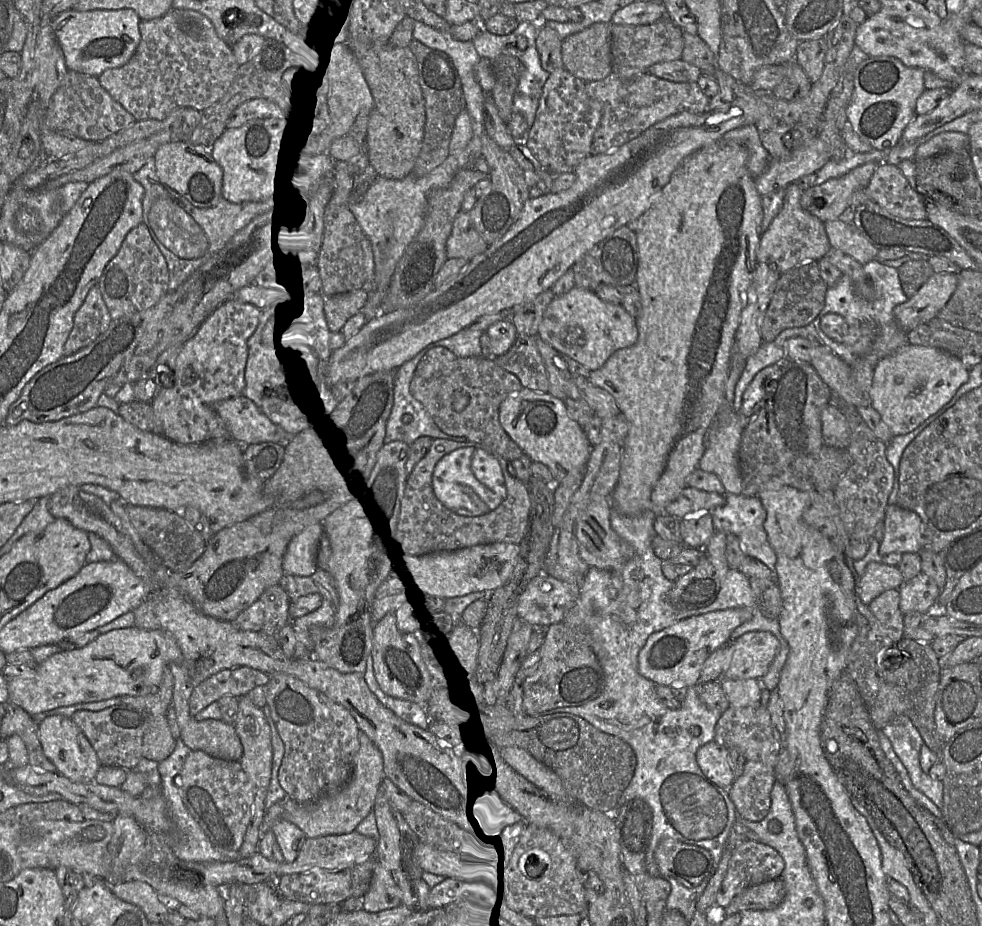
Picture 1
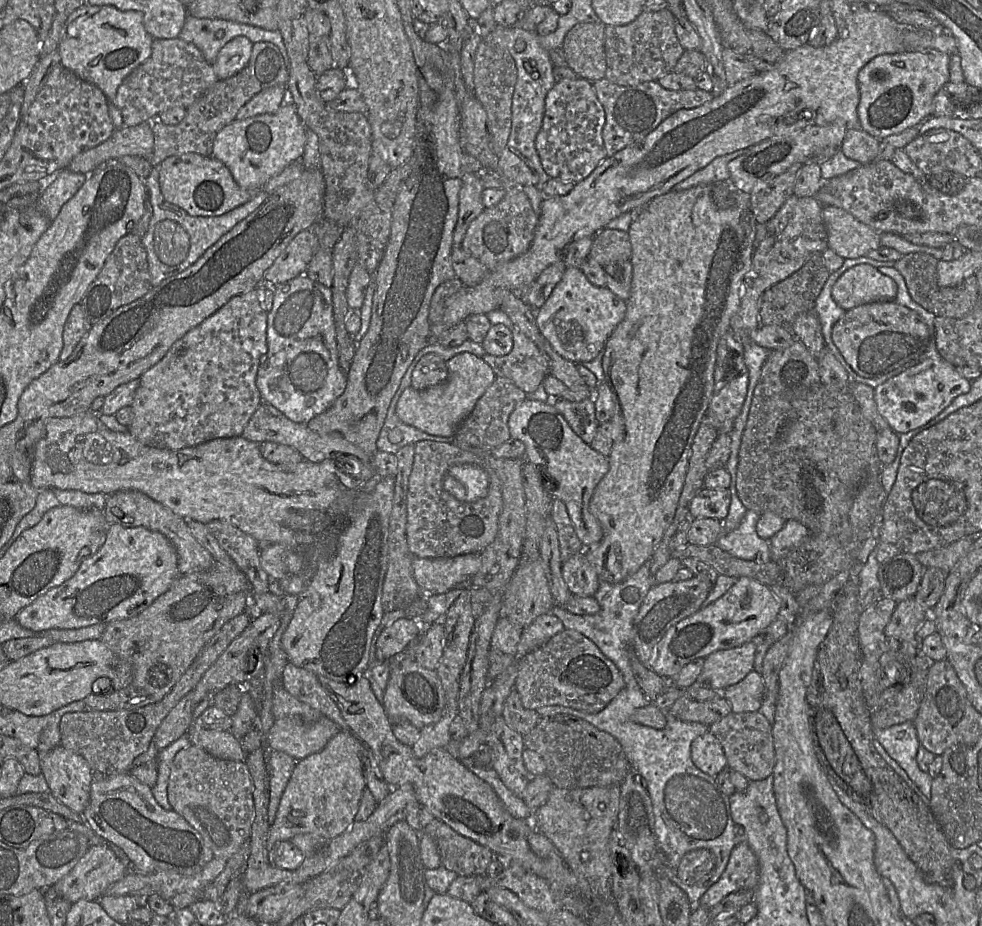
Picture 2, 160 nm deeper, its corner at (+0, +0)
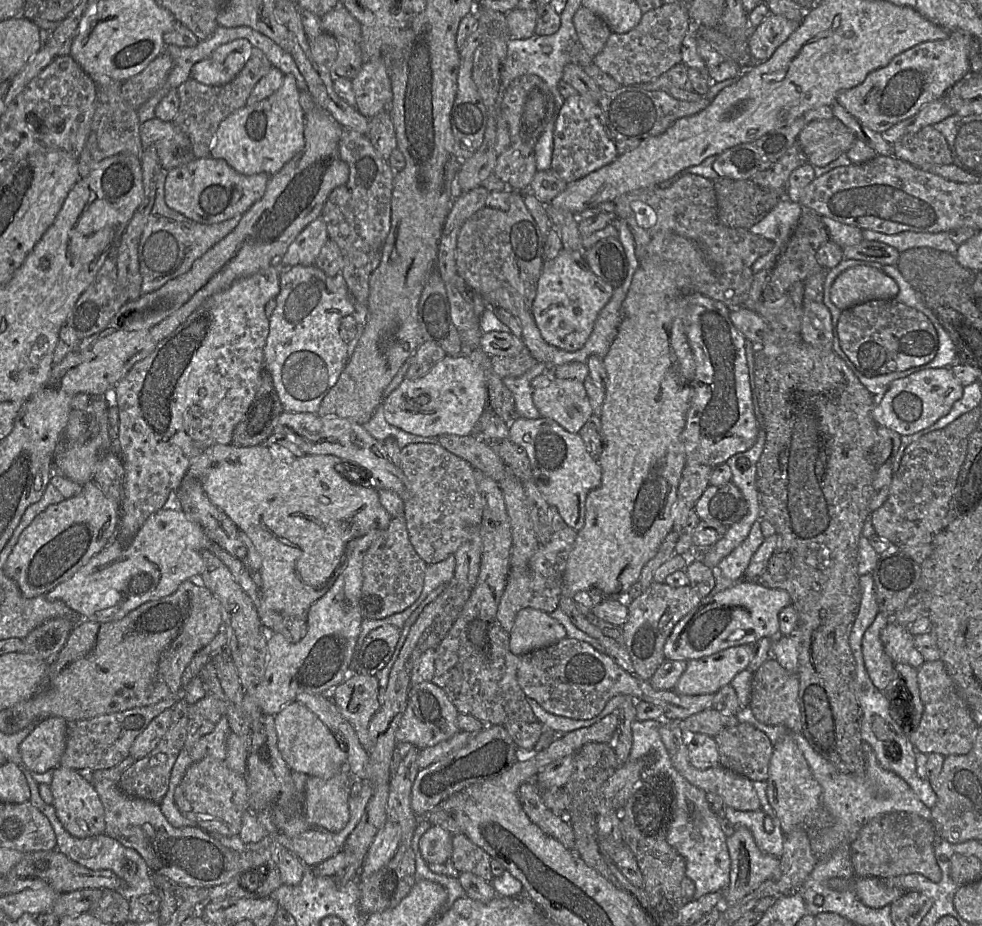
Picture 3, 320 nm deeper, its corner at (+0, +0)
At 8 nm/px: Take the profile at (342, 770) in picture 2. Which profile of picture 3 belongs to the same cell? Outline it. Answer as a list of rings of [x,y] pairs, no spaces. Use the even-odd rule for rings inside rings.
[[[345,768],[329,779],[309,776],[302,813],[312,827],[342,830],[350,818],[349,797],[353,778]]]

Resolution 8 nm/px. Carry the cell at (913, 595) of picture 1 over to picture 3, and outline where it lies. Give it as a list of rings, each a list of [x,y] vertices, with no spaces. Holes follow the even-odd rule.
[[[890,621],[881,632],[881,640],[887,655],[896,663],[908,664],[916,669],[925,662],[914,646],[909,628]]]

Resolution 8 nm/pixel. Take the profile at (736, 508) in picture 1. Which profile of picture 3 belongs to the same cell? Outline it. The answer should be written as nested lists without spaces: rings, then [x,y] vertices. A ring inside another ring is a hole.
[[[758,518],[753,523],[747,538],[719,563],[717,566],[718,575],[732,581],[744,578],[752,556],[765,540],[761,531],[761,520],[762,518]]]

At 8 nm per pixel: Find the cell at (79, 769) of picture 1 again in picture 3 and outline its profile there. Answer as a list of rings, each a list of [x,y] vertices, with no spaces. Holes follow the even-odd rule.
[[[60,765],[52,772],[50,784],[53,795],[52,806],[64,829],[77,838],[105,834],[104,808],[93,783],[76,770]]]

